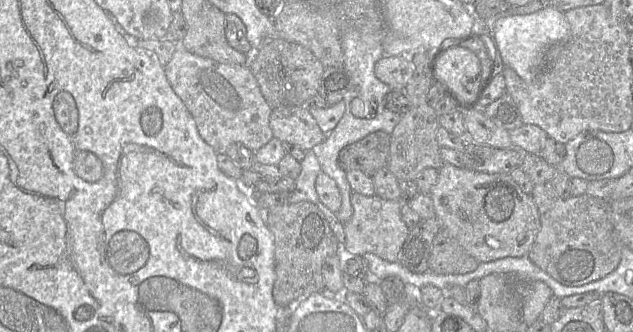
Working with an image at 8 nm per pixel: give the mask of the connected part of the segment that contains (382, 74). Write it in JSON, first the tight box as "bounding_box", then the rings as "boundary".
{"bounding_box":[374,55,415,90],"boundary":[[[384,55],[376,62],[374,72],[376,77],[391,89],[404,90],[415,74],[415,69],[409,56]]]}

